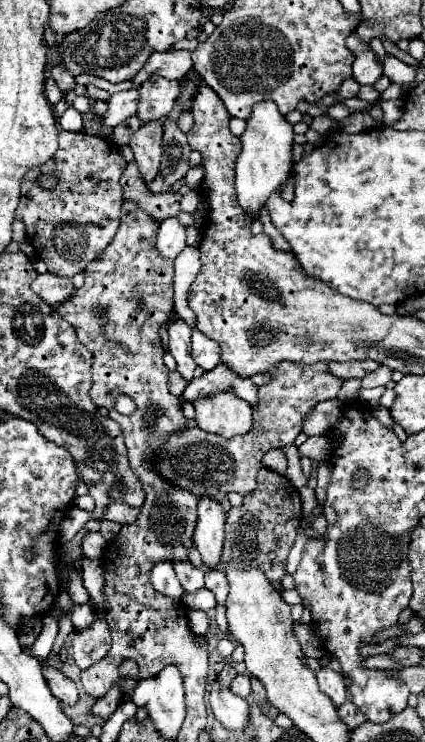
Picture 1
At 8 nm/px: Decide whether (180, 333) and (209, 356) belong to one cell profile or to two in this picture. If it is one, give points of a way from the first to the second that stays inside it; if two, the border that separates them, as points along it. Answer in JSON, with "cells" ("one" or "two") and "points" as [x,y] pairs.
{"cells":"two","points":[[192,329],[191,355],[193,356],[193,359],[195,360],[195,363],[198,366]]}

